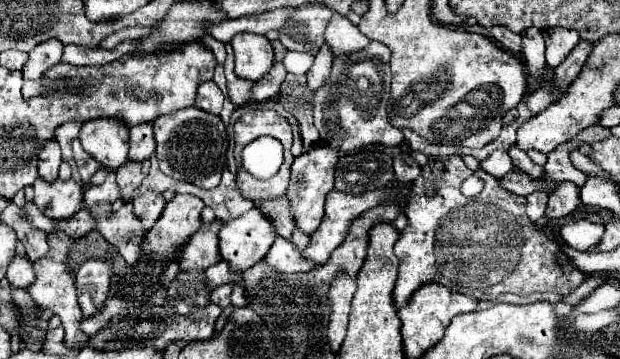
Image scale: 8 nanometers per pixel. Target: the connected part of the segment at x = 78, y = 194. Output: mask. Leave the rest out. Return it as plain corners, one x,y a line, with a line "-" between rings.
74,179
70,181
34,181
34,203
52,219
68,219
82,207
82,191

